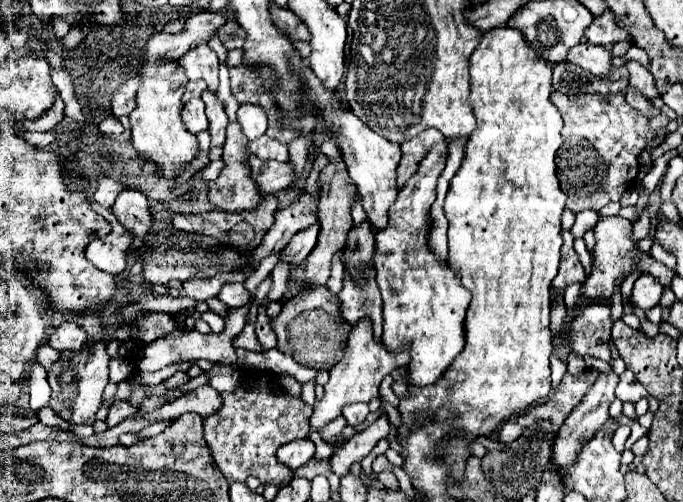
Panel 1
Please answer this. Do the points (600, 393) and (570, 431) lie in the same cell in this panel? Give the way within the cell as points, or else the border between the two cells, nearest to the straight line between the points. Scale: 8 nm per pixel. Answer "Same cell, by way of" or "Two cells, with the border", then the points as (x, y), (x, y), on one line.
Same cell, by way of (572, 423)

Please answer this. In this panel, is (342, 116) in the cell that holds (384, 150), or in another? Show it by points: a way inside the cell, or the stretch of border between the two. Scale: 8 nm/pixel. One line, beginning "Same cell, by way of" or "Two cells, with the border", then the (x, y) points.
Same cell, by way of (361, 142)

